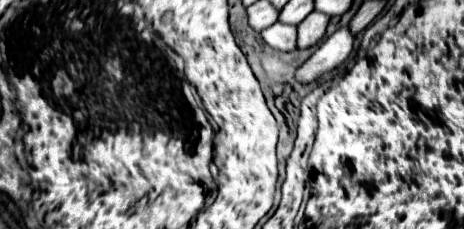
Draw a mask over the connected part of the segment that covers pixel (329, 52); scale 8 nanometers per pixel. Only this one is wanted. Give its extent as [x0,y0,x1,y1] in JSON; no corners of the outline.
[296,26,354,84]

